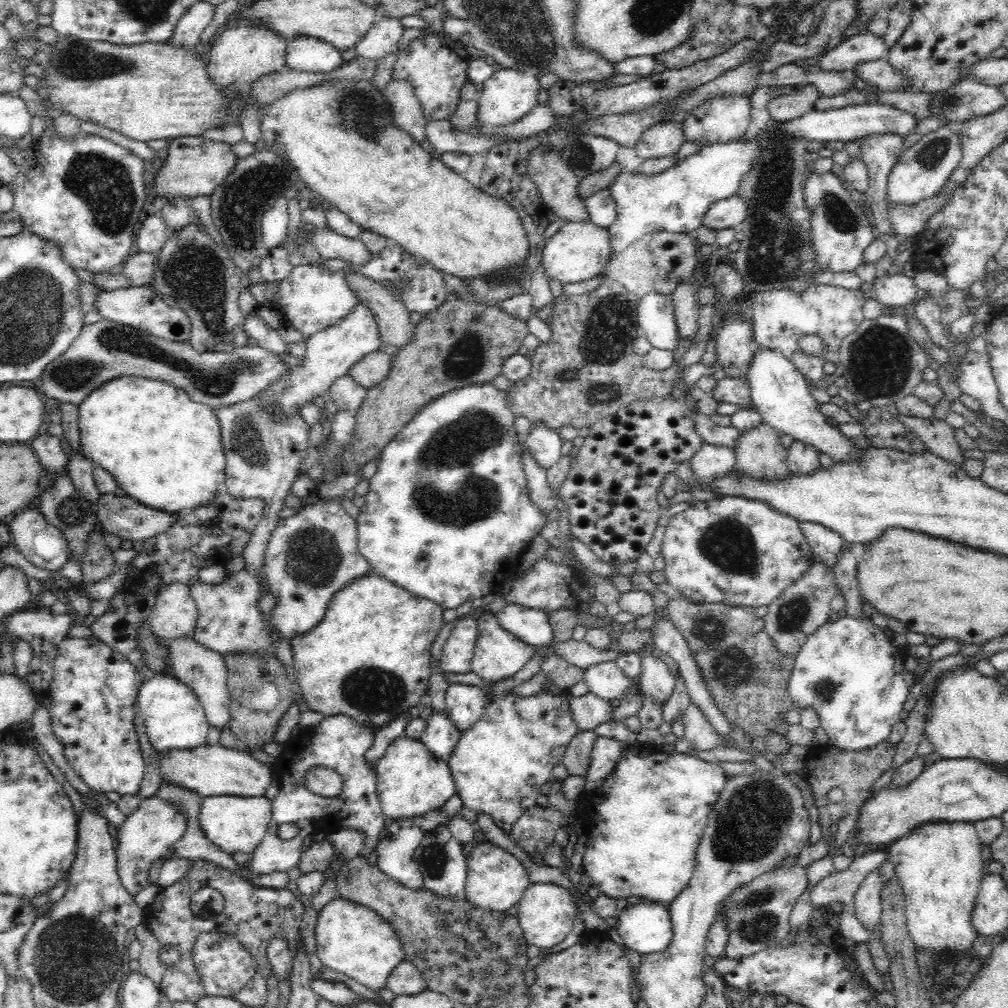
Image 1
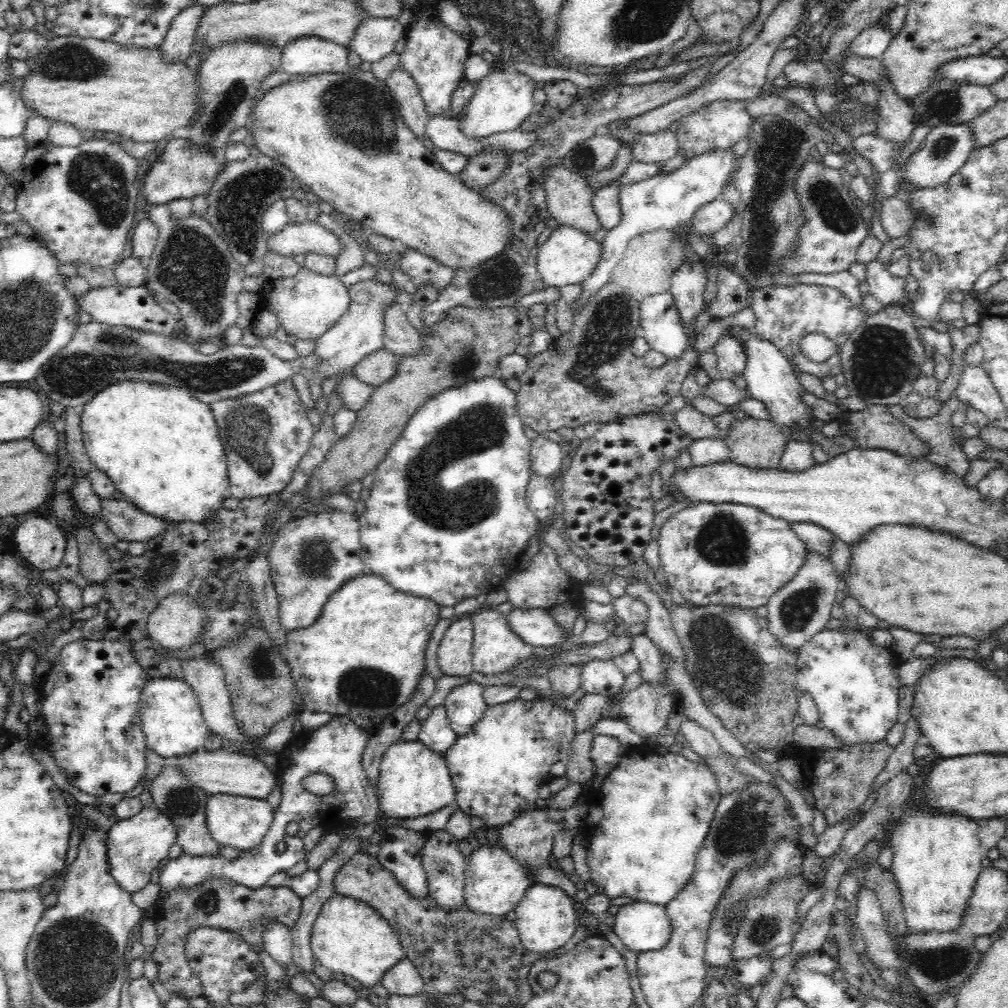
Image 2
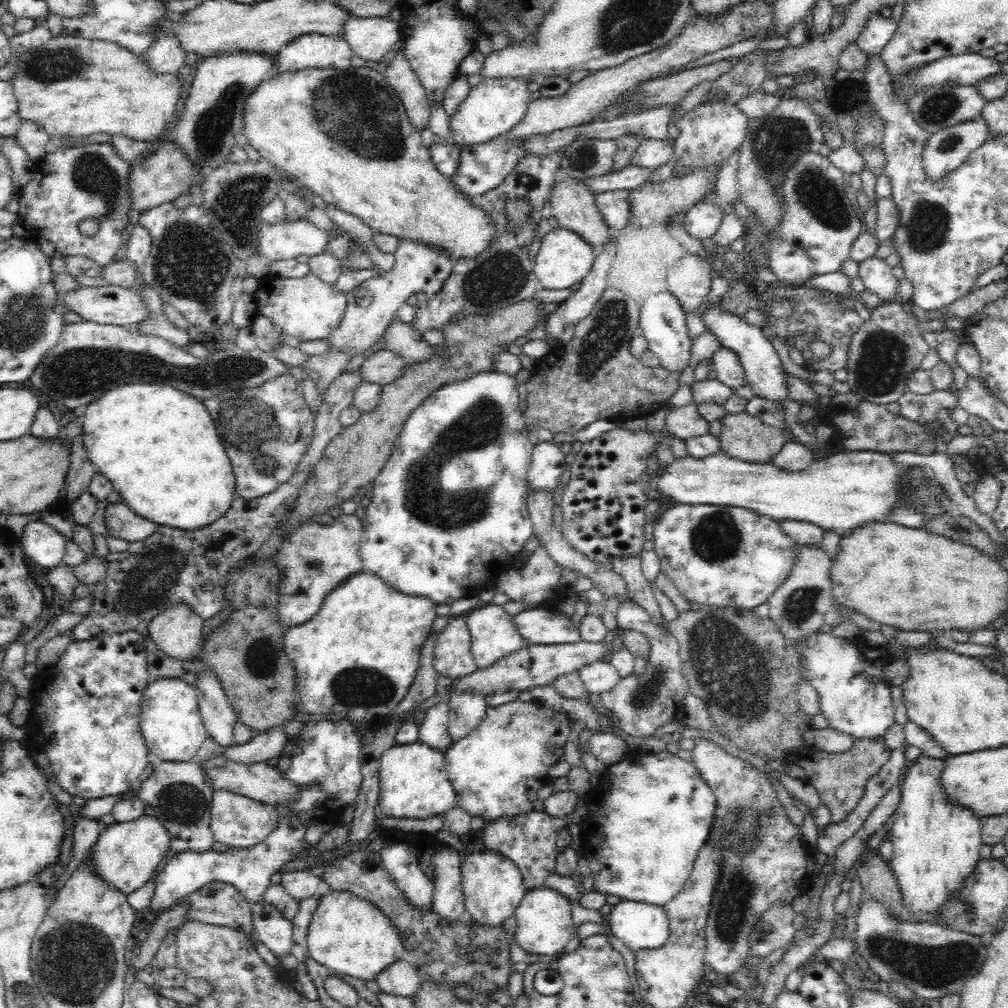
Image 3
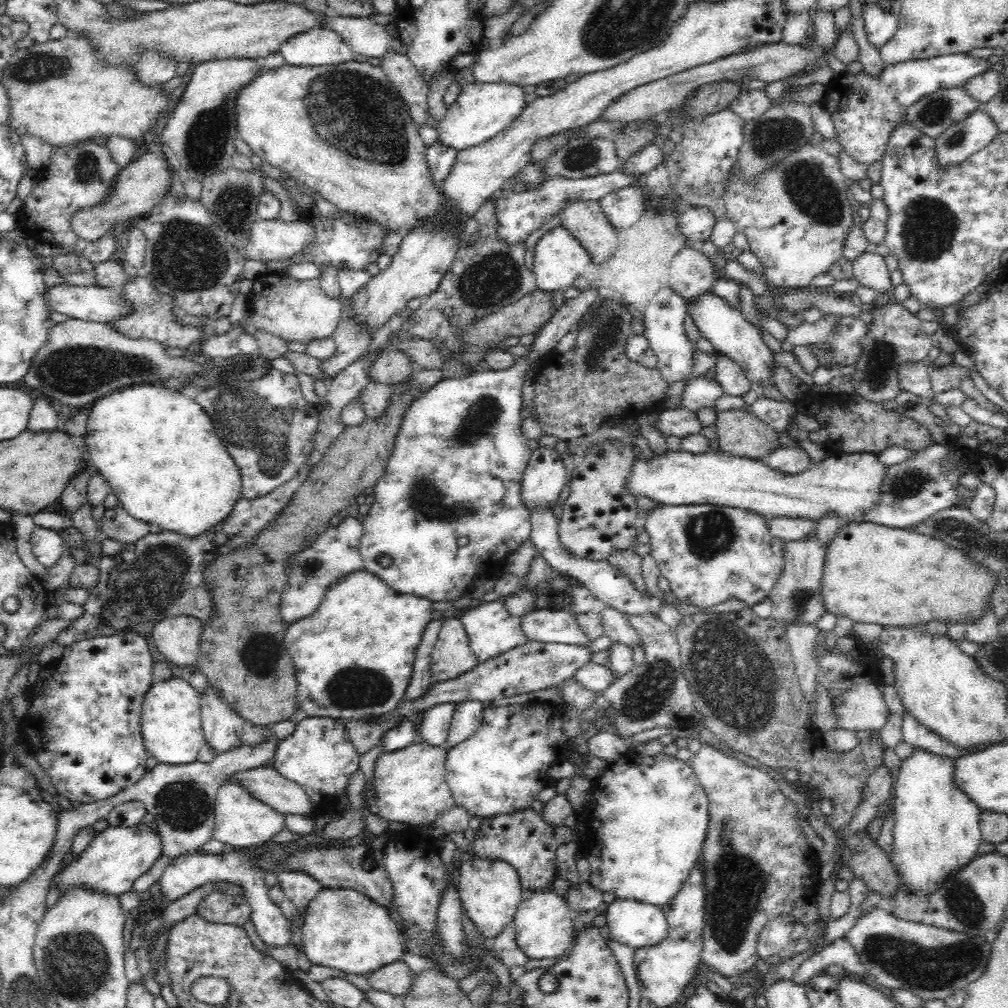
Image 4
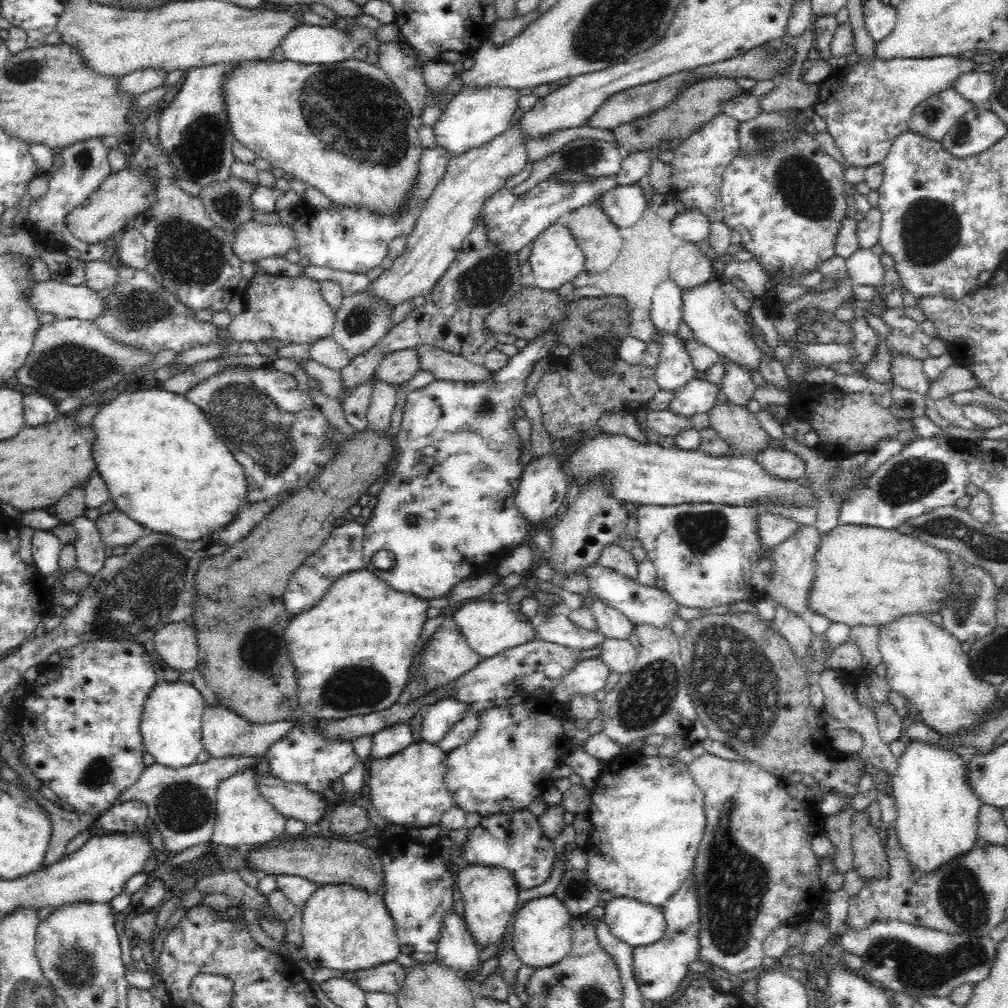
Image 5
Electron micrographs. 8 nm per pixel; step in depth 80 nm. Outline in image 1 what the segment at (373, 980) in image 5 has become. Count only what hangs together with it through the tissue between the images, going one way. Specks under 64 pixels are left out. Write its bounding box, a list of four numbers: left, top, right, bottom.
[385,961,427,996]

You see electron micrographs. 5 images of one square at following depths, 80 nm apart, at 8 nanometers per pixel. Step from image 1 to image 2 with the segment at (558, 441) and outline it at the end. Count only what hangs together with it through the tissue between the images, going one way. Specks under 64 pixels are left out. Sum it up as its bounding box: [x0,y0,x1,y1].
[531,433,565,481]

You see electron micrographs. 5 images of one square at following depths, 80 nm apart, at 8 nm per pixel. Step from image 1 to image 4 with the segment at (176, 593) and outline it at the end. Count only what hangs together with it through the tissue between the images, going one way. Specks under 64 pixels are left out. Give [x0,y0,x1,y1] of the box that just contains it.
[150,617,202,666]

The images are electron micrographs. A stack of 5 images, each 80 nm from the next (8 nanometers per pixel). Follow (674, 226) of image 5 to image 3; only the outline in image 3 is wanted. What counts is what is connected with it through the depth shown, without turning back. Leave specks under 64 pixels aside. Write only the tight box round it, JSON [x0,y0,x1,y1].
[680,202,723,241]

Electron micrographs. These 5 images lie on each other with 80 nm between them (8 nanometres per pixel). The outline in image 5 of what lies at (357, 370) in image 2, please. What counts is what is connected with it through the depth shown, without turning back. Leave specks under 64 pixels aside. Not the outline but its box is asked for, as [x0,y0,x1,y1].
[375,348,420,385]

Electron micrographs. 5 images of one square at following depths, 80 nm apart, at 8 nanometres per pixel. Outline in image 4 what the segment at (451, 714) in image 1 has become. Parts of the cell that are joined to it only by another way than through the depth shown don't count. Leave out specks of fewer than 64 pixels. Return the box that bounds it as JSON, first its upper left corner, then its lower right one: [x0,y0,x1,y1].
[441,700,486,750]

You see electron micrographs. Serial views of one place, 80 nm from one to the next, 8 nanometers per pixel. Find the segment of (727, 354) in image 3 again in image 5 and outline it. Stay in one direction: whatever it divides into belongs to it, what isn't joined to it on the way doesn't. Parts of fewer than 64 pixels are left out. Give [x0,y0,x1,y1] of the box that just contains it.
[722,364,758,407]

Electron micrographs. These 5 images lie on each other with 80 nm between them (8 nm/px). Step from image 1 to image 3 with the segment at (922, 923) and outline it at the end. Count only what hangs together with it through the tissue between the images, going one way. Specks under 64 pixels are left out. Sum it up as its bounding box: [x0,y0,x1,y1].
[889,754,983,923]

